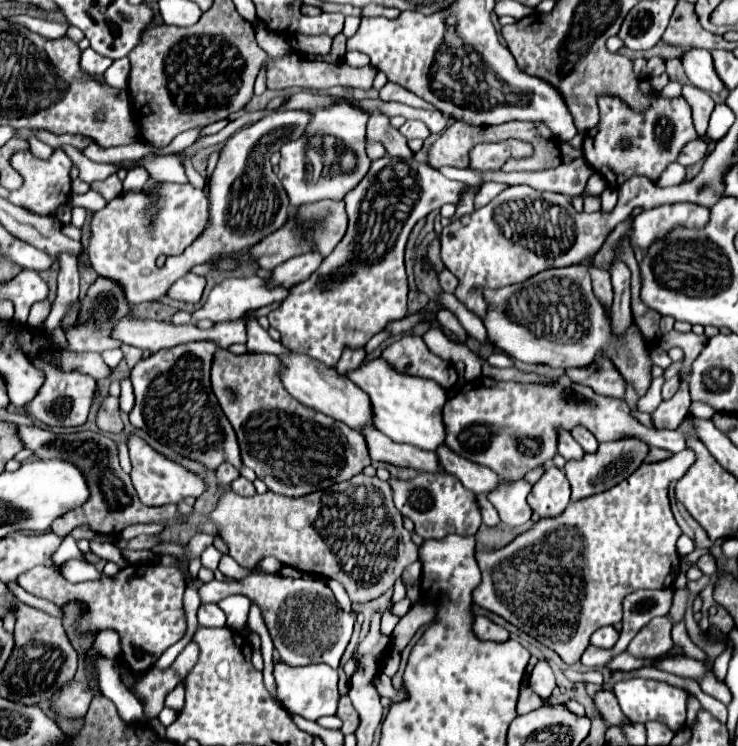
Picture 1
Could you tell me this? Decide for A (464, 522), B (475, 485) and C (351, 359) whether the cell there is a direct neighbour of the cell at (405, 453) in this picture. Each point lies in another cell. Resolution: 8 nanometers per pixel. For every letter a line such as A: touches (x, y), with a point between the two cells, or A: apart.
A: touches (430, 472)
B: touches (440, 461)
C: apart

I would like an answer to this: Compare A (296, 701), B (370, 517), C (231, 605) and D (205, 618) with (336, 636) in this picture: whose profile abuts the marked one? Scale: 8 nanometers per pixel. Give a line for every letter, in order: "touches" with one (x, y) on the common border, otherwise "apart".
A: touches (307, 664)
B: touches (319, 577)
C: touches (236, 593)
D: touches (209, 603)

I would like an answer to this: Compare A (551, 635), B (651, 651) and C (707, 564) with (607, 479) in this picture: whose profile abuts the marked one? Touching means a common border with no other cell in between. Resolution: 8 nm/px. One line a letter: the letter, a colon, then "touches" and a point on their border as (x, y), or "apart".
A: touches (610, 487)
B: apart
C: apart

